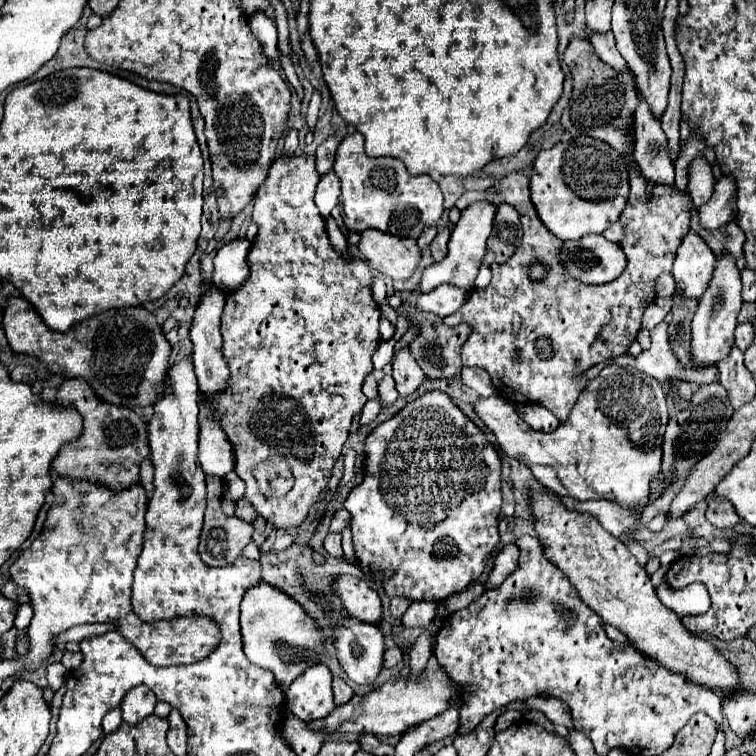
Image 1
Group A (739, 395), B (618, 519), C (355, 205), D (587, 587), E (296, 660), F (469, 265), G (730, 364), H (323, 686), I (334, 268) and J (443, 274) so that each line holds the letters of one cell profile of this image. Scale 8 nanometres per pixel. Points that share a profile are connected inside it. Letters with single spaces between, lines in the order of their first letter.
A G
B
C
D
E
F J
H
I

